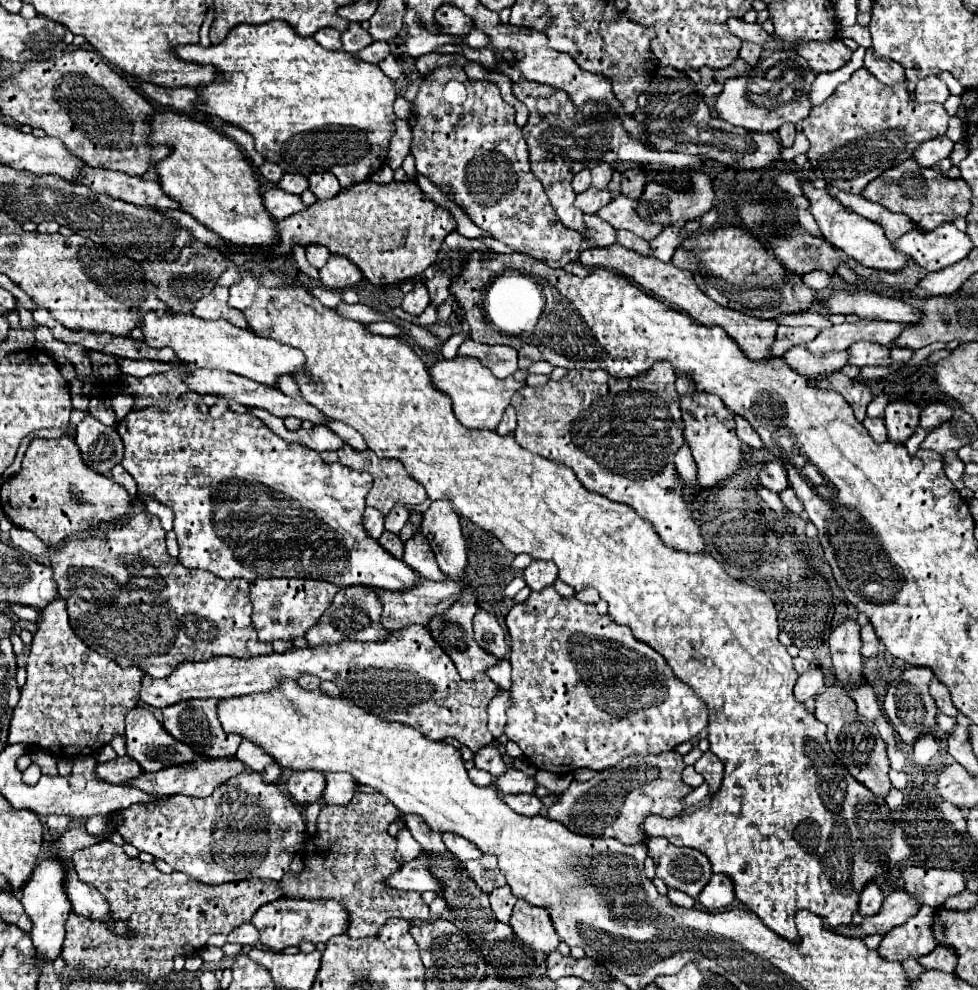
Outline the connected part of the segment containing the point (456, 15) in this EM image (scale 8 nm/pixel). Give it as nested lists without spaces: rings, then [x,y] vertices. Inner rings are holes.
[[[442,5],[434,15],[436,15],[436,23],[440,25],[440,29],[444,29],[444,33],[464,35],[472,29],[472,21],[452,5]]]

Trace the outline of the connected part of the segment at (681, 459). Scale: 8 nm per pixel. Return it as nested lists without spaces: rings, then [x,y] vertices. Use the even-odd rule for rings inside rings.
[[[686,443],[676,453],[676,469],[678,469],[680,477],[686,483],[694,483],[696,481],[696,463],[694,463],[694,457],[690,455],[690,447]]]

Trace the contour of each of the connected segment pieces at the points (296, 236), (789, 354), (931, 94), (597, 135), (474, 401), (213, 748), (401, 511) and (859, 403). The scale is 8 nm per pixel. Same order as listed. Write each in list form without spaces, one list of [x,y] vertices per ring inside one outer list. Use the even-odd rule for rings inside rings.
[[[374,181],[354,183],[348,189],[340,189],[340,193],[332,199],[316,201],[314,205],[306,207],[300,213],[294,213],[292,217],[274,219],[278,229],[278,243],[264,249],[232,245],[222,237],[216,237],[216,233],[212,233],[180,209],[160,209],[160,215],[172,219],[176,225],[192,233],[196,241],[218,251],[270,251],[284,257],[292,255],[292,249],[296,245],[324,245],[332,255],[340,255],[352,261],[374,285],[402,283],[422,275],[430,265],[438,261],[444,237],[456,229],[456,221],[452,219],[452,215],[430,201],[412,181],[392,181],[390,185],[380,185]]]
[[[804,345],[788,349],[782,357],[796,373],[800,373],[804,377],[816,377],[818,373],[824,373],[824,371],[838,371],[840,367],[844,367],[848,363],[846,351],[814,355],[810,351],[806,351]]]
[[[932,75],[917,84],[914,95],[916,95],[918,103],[930,103],[930,101],[944,103],[948,99],[950,91],[948,91],[948,87],[942,81],[938,81],[936,75]]]
[[[520,79],[512,85],[514,95],[528,107],[530,115],[526,125],[522,127],[522,135],[528,143],[530,151],[530,165],[532,173],[542,181],[544,191],[558,215],[558,219],[578,233],[584,235],[584,221],[582,211],[574,207],[572,193],[572,177],[574,173],[588,169],[598,163],[614,163],[616,153],[622,143],[628,143],[630,137],[626,129],[620,125],[614,111],[608,111],[606,105],[584,105],[576,109],[570,101],[570,97],[564,91],[550,89],[540,83],[532,83],[528,79]],[[572,115],[572,117],[568,117]]]
[[[456,355],[450,361],[440,359],[436,365],[430,367],[430,375],[434,385],[452,397],[454,415],[468,429],[496,429],[504,409],[510,405],[512,395],[524,387],[524,383],[518,383],[514,377],[494,377],[492,371],[486,365],[482,365],[482,361],[476,357]]]
[[[192,699],[192,701],[178,701],[178,705],[168,705],[168,709],[162,709],[162,725],[166,731],[180,739],[182,743],[190,745],[196,753],[204,757],[234,757],[236,749],[242,741],[240,735],[230,735],[220,729],[220,721],[216,717],[216,705],[218,699]]]
[[[396,503],[392,507],[392,511],[386,515],[386,531],[392,531],[392,533],[398,533],[408,521],[408,509],[404,503]]]
[[[836,373],[836,377],[812,379],[812,381],[824,389],[832,389],[832,391],[838,391],[840,395],[844,395],[844,399],[850,403],[850,407],[854,411],[854,417],[858,421],[866,419],[866,405],[872,401],[872,393],[864,381],[850,379],[842,373]]]

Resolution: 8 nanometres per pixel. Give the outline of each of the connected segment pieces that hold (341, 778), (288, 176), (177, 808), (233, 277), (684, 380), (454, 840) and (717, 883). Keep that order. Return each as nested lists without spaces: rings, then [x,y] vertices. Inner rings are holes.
[[[328,773],[324,803],[326,805],[346,805],[354,795],[354,779],[350,773]]]
[[[284,173],[282,179],[278,181],[278,187],[288,191],[288,193],[294,193],[294,195],[300,195],[302,191],[308,189],[308,181],[304,175],[292,175],[292,173]]]
[[[258,771],[238,773],[236,777],[230,777],[224,785],[218,785],[214,793],[204,799],[170,795],[156,803],[158,805],[132,805],[128,809],[122,809],[118,813],[122,821],[116,823],[116,831],[138,851],[146,851],[166,861],[174,871],[182,871],[210,885],[240,881],[244,877],[266,877],[280,881],[290,871],[290,861],[296,847],[306,839],[306,825],[296,805],[274,783],[266,783]]]
[[[234,263],[228,265],[228,269],[216,279],[216,285],[222,285],[222,287],[230,287],[234,281],[238,281],[238,267]]]
[[[686,375],[677,377],[675,381],[675,386],[680,396],[689,396],[695,392],[694,385],[692,385],[692,382],[690,381],[690,379],[688,379],[688,377],[686,377]]]
[[[444,833],[442,835],[446,847],[460,859],[460,861],[468,861],[468,859],[478,859],[482,855],[482,851],[472,845],[468,839],[460,837],[460,835],[452,835],[452,833]]]
[[[714,873],[704,891],[698,895],[698,903],[706,909],[722,909],[734,903],[736,895],[732,889],[732,879],[724,877],[724,873]]]

